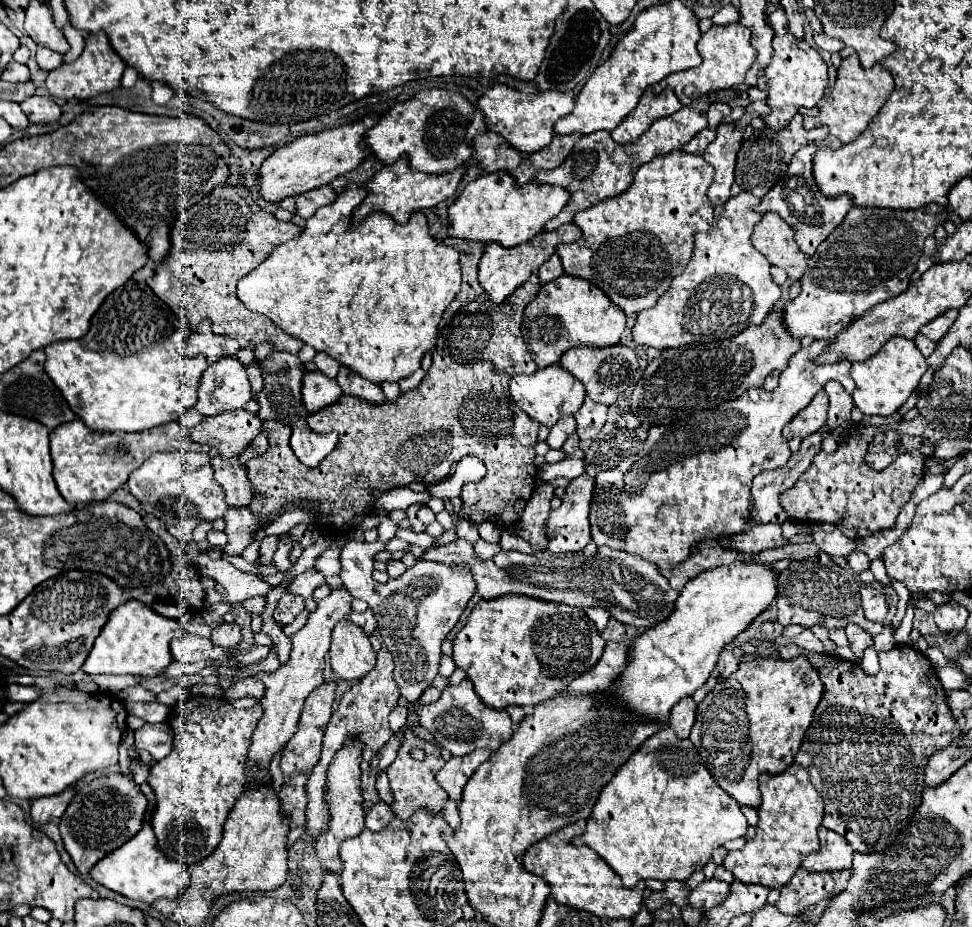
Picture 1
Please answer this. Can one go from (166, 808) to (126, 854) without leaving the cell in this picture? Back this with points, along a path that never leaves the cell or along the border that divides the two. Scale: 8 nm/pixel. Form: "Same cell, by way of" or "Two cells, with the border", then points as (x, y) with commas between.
Two cells, with the border (150, 822), (160, 850), (170, 860), (183, 861), (183, 863), (187, 863), (189, 866)

